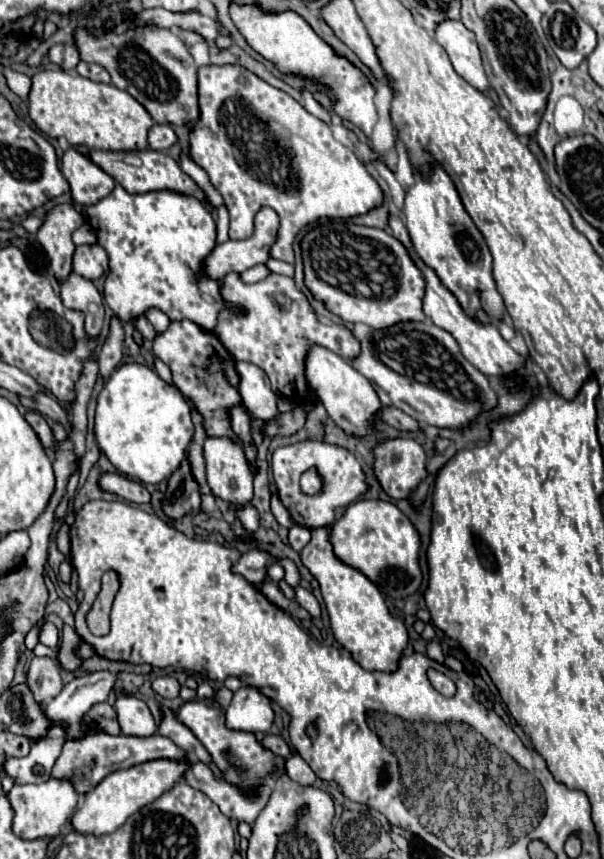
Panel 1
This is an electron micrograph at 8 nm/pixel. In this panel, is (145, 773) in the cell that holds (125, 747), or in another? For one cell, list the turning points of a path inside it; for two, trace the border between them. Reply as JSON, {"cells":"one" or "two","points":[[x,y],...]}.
{"cells":"two","points":[[102,782],[104,778],[108,777],[108,774],[116,773],[116,770],[128,769],[147,761],[157,760],[158,758],[183,760]]}

